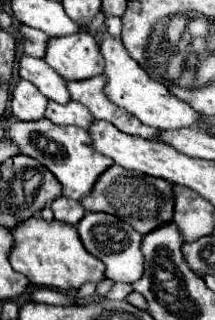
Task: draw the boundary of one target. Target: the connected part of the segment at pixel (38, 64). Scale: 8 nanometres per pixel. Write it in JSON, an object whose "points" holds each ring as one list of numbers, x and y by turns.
{"points":[[23,55,19,59,19,75,27,81,31,81,33,85,37,85,37,89,47,97,53,99,57,103,65,103,69,101,69,93,65,89,65,81,61,81,63,77,49,67,43,59,39,57,31,57,31,55]]}

